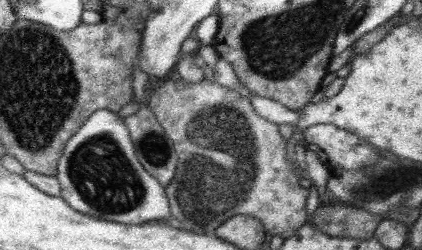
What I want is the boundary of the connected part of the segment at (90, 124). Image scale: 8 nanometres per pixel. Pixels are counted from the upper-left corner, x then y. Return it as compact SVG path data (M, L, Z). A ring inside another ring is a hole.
M96 110L67 141L58 161L60 198L71 209L119 224L141 224L167 218L170 207L165 188L145 171L134 151L124 119L112 110Z

